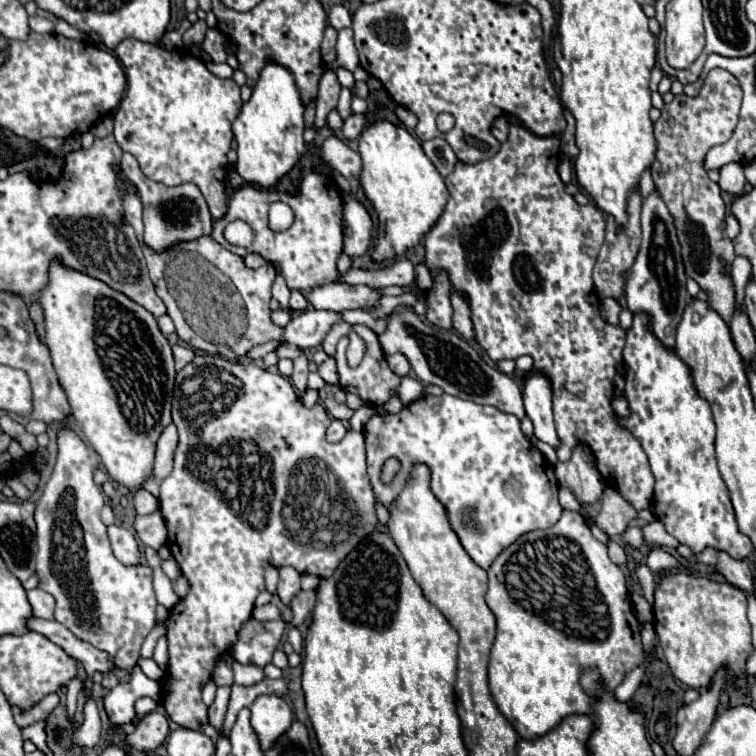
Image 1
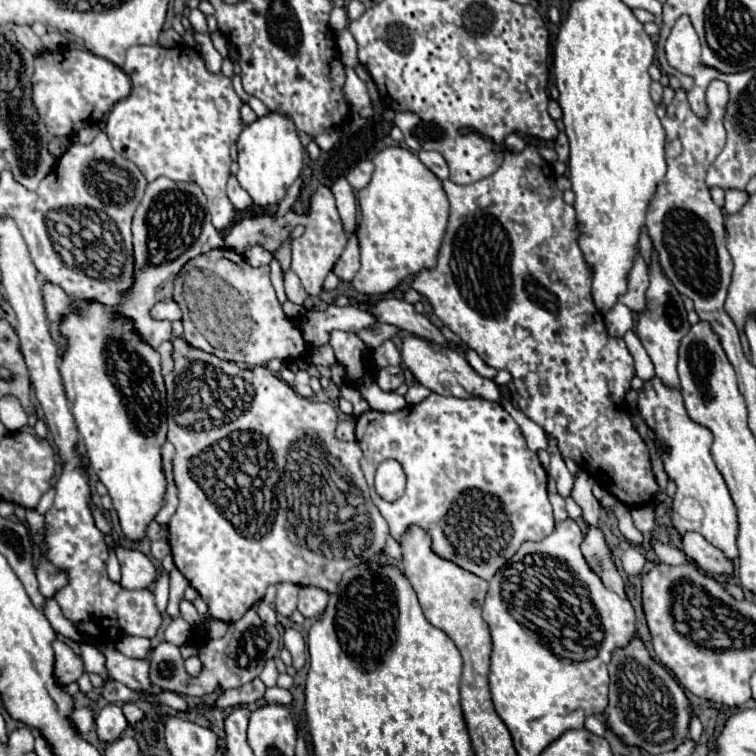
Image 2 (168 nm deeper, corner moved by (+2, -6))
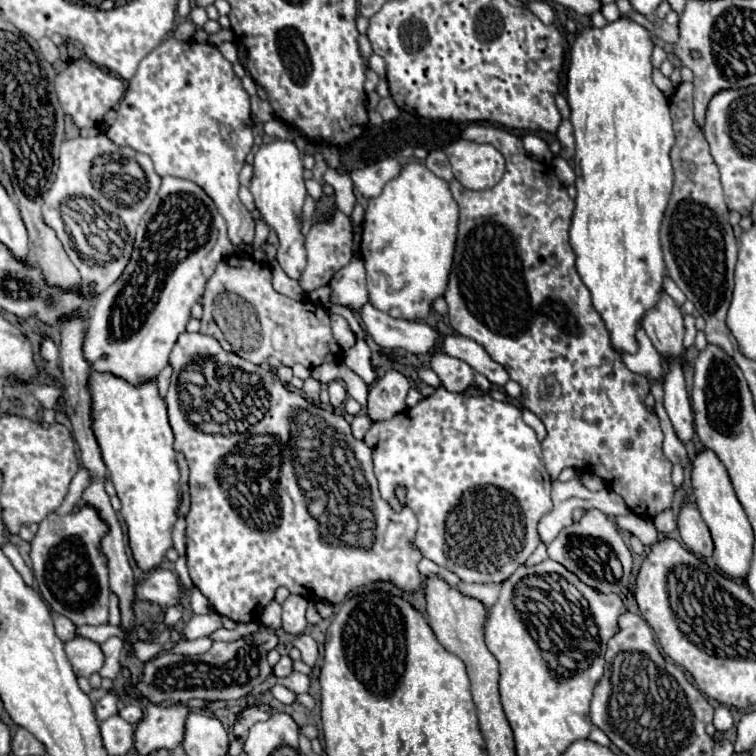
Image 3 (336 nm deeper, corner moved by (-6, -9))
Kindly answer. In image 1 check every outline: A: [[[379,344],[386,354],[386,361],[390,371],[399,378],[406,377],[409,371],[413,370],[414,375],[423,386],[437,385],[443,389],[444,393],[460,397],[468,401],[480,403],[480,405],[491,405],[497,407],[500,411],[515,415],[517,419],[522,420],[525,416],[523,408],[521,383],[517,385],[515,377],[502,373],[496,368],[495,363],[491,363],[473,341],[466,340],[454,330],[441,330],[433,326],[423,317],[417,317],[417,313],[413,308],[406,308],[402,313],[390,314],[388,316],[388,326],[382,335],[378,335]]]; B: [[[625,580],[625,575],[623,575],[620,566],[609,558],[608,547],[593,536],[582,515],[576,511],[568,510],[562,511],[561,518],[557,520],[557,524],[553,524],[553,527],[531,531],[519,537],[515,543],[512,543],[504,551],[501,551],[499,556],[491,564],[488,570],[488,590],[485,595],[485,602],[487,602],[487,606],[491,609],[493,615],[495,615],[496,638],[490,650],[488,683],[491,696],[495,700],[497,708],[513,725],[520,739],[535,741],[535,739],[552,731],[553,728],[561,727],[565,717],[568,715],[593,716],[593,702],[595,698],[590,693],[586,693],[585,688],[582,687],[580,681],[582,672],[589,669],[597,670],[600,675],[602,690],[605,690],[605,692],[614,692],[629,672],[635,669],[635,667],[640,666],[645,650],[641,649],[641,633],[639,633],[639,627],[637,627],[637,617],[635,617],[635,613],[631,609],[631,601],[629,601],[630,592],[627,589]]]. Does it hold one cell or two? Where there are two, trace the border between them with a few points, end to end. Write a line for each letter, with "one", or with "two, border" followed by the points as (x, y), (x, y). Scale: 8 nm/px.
A: two, border (386, 356), (389, 353), (402, 354), (408, 361), (411, 369)
B: one

